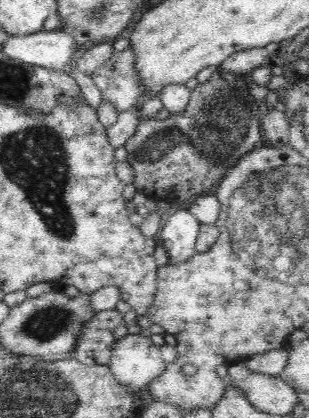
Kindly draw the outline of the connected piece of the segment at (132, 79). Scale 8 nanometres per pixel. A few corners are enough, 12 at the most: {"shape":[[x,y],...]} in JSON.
{"shape":[[127,47],[90,76],[119,113],[142,94]]}

